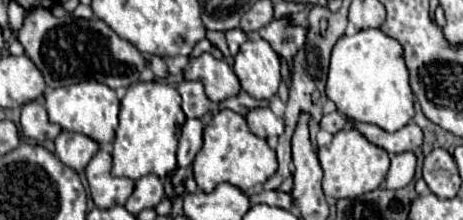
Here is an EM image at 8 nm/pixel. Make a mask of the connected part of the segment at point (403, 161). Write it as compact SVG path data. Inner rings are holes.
M411 151L399 153L391 157L391 167L385 179L387 189L401 189L413 181L413 167L415 167L415 155Z

